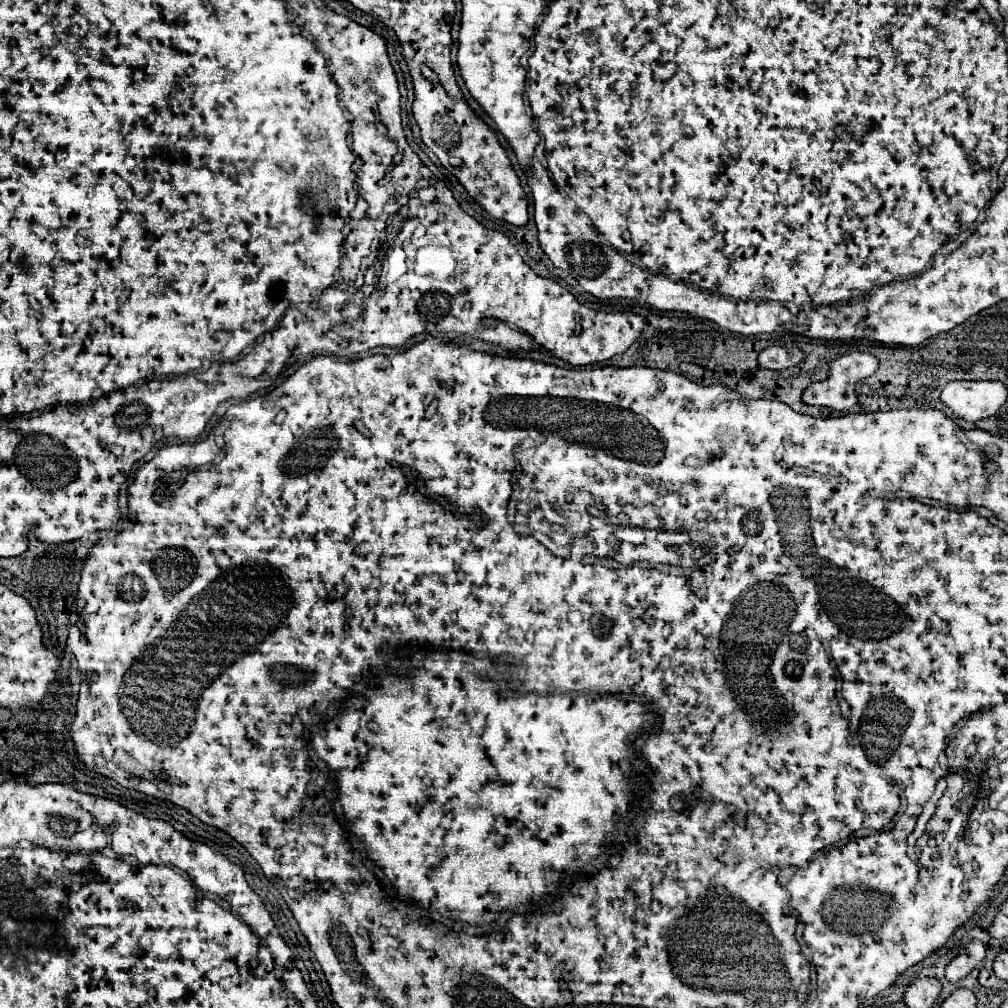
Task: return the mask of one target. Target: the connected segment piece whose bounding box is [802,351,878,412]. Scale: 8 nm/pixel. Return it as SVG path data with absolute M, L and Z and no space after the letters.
M848 353L830 363L830 375L821 382L809 385L802 394L807 405L849 411L858 403L856 383L870 377L878 369L878 359L868 353Z

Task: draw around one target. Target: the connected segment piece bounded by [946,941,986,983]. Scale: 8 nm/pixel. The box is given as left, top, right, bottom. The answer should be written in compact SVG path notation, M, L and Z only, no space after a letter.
M970 941L964 945L964 949L948 963L946 967L946 979L956 983L958 979L966 977L986 955L986 947L982 941Z

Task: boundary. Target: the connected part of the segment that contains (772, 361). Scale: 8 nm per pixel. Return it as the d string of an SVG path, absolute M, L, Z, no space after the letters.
M766 347L764 351L760 351L758 355L758 363L764 369L786 369L786 367L794 367L798 365L806 355L798 349L798 347Z

